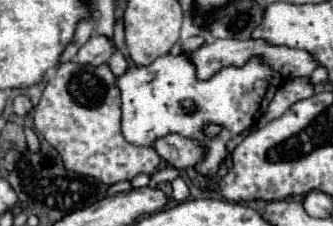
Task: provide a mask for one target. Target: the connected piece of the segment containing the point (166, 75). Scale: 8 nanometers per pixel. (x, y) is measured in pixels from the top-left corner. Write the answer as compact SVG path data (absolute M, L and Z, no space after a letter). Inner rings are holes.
M191 36L179 42L181 46L179 54L159 56L153 64L143 68L131 66L125 74L117 78L117 86L121 90L121 100L123 100L121 128L127 142L137 146L149 146L155 138L167 134L181 134L191 140L201 140L201 144L209 148L209 156L205 156L201 164L195 164L195 170L203 176L209 176L217 174L221 164L225 162L229 154L227 142L239 136L243 130L251 128L263 116L277 90L271 78L279 78L279 74L275 74L269 68L269 64L253 56L243 66L225 66L219 72L215 72L209 80L199 80L197 70L189 60L189 52L201 48L203 44L205 44L203 36ZM183 100L193 100L195 104L193 112L181 106ZM207 122L223 124L223 132L217 138L207 138L201 132L203 124Z

